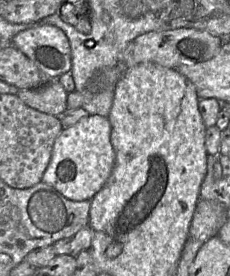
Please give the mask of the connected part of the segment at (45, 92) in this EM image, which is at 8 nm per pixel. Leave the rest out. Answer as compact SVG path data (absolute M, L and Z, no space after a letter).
M58 79L33 89L19 89L17 96L27 106L59 117L67 110L68 92Z

